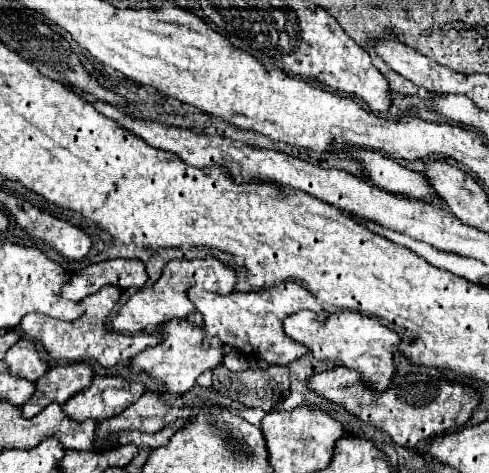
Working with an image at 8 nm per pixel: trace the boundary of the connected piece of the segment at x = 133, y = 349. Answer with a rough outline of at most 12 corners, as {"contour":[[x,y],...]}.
{"contour":[[106,285],[56,321],[28,313],[20,331],[56,359],[112,367],[160,337],[112,335],[106,317],[122,289]]}

